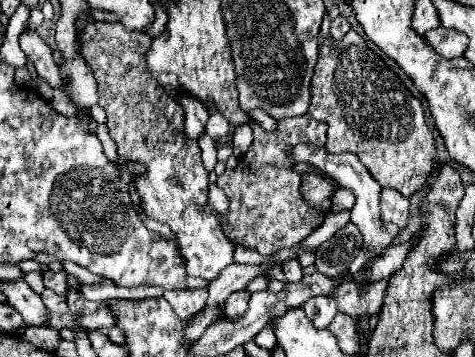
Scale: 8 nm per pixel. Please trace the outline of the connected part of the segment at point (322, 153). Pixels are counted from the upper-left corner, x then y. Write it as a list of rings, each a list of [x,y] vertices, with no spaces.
[[[297,145],[295,147],[295,153],[293,153],[293,159],[299,163],[299,161],[305,161],[305,163],[311,163],[311,165],[315,165],[315,167],[319,167],[319,169],[323,169],[329,177],[333,177],[341,187],[345,187],[345,189],[351,189],[353,193],[355,193],[355,197],[357,197],[357,203],[355,203],[355,207],[351,209],[351,221],[359,227],[359,231],[363,233],[363,239],[365,239],[365,251],[369,251],[369,259],[365,261],[365,265],[363,265],[363,269],[359,271],[359,273],[363,273],[363,277],[357,277],[355,281],[357,281],[357,285],[359,285],[359,289],[363,289],[363,287],[367,287],[371,281],[369,281],[369,277],[367,277],[367,269],[369,269],[369,263],[371,261],[375,261],[381,253],[385,253],[385,249],[393,243],[393,235],[387,231],[387,229],[383,229],[383,221],[381,221],[381,215],[379,215],[379,193],[381,193],[381,185],[367,173],[367,169],[359,163],[359,159],[355,157],[355,155],[351,155],[351,153],[339,153],[339,155],[331,155],[331,153],[327,153],[327,149],[323,147],[315,147],[315,145]]]

